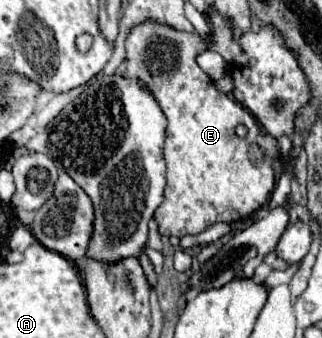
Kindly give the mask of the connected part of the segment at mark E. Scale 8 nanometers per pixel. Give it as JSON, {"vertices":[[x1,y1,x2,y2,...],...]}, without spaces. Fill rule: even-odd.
{"vertices":[[142,23,130,31,126,49,128,65,124,75,140,79,156,95,156,101,168,117,164,147,166,189,164,201,154,213,160,235,196,235,218,221,230,225,258,211,274,189,278,139,262,133,256,119,240,103,216,91,212,79,194,61,202,51,200,35,182,33,166,25],[166,59,176,59,176,63,172,65],[236,125,248,129,244,139,234,135],[254,141,266,149,266,159,256,167,248,159,248,145]]}

